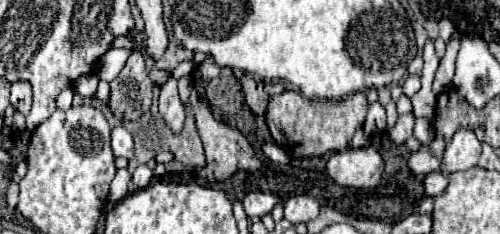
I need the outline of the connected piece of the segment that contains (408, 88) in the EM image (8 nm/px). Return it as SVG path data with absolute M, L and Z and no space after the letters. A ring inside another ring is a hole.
M409 74L409 76L405 78L405 82L403 82L403 92L405 92L405 96L411 98L419 88L421 88L421 78L419 78L417 74Z

